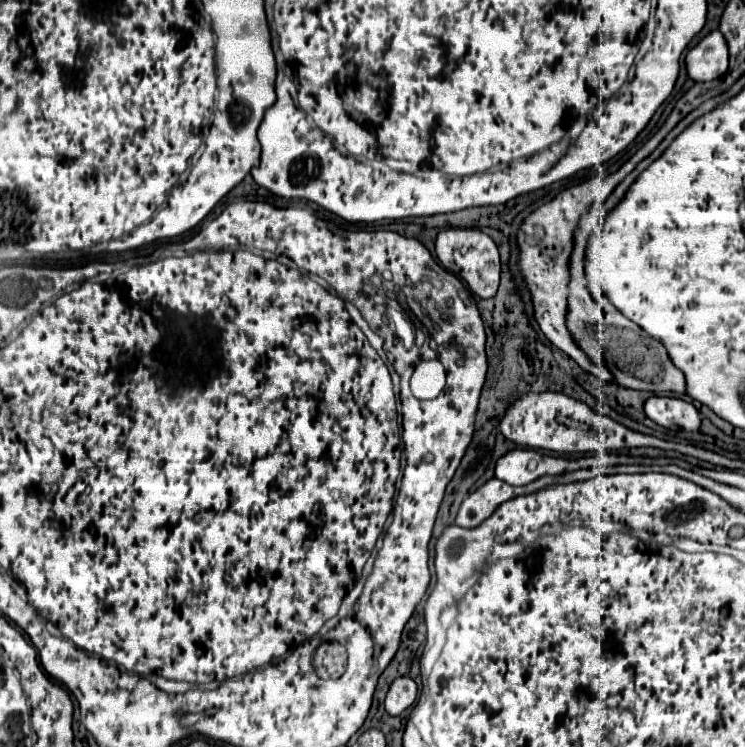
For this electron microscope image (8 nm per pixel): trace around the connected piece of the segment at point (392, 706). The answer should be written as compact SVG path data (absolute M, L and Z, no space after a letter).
M399 677L391 683L387 697L385 697L385 709L389 715L401 715L407 707L411 707L417 699L417 685L411 677Z

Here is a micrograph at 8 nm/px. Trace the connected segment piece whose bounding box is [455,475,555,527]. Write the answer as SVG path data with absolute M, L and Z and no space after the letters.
M543 475L523 487L513 487L513 485L507 485L505 481L493 477L487 483L483 483L479 489L469 493L469 497L461 503L455 523L461 527L479 525L485 517L489 517L489 513L493 513L493 509L497 509L497 505L501 505L501 501L513 499L521 493L535 493L535 489L541 489L553 481L555 481L553 475Z

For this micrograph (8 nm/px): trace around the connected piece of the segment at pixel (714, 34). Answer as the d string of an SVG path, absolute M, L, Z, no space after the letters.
M711 31L687 51L685 67L693 81L713 81L727 71L729 49L721 31Z

